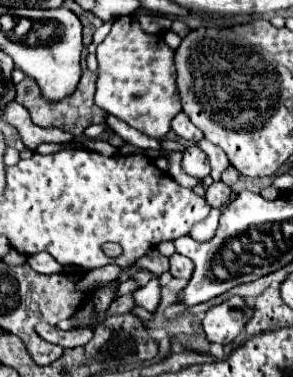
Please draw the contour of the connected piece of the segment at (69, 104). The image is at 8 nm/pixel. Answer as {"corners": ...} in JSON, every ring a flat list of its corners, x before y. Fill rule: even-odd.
{"corners":[[84,69,82,71,81,79,77,89,75,89,75,95,71,97,65,97,63,101,47,101,43,95,41,95,41,89,39,85,31,79,31,77,25,77,21,83,17,83,17,103,21,103,35,125,39,127,61,127,65,131,69,131,75,139,79,139,83,135,83,131,91,125,91,123,103,123,105,117,107,117,107,111,105,109,99,109,94,102,95,95,95,81,97,81,97,73]]}

